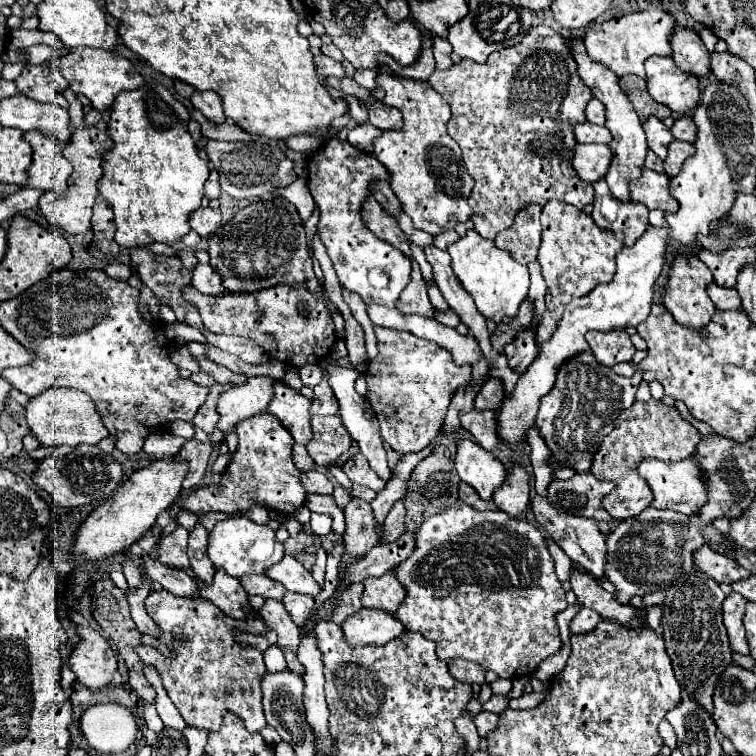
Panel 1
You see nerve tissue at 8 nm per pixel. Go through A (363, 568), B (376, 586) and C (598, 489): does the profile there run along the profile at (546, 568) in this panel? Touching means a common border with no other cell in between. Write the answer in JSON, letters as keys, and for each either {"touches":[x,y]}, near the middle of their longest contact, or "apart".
{"A":{"touches":[409,554]},"B":{"touches":[404,590]},"C":"apart"}

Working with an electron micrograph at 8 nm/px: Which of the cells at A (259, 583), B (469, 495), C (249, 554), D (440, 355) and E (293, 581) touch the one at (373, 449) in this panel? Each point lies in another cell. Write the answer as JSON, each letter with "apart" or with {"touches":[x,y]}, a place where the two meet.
{"A":"apart","B":"apart","C":"apart","D":{"touches":[376,418]},"E":"apart"}

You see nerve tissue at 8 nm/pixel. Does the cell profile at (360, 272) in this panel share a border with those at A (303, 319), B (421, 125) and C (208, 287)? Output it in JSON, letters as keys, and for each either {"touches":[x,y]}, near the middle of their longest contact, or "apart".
{"A":"apart","B":{"touches":[381,164]},"C":"apart"}

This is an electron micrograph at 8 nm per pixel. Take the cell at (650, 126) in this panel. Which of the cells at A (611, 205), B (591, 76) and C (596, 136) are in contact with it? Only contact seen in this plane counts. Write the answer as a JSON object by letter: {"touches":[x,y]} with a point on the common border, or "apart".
{"A":"apart","B":{"touches":[645,135]},"C":"apart"}

